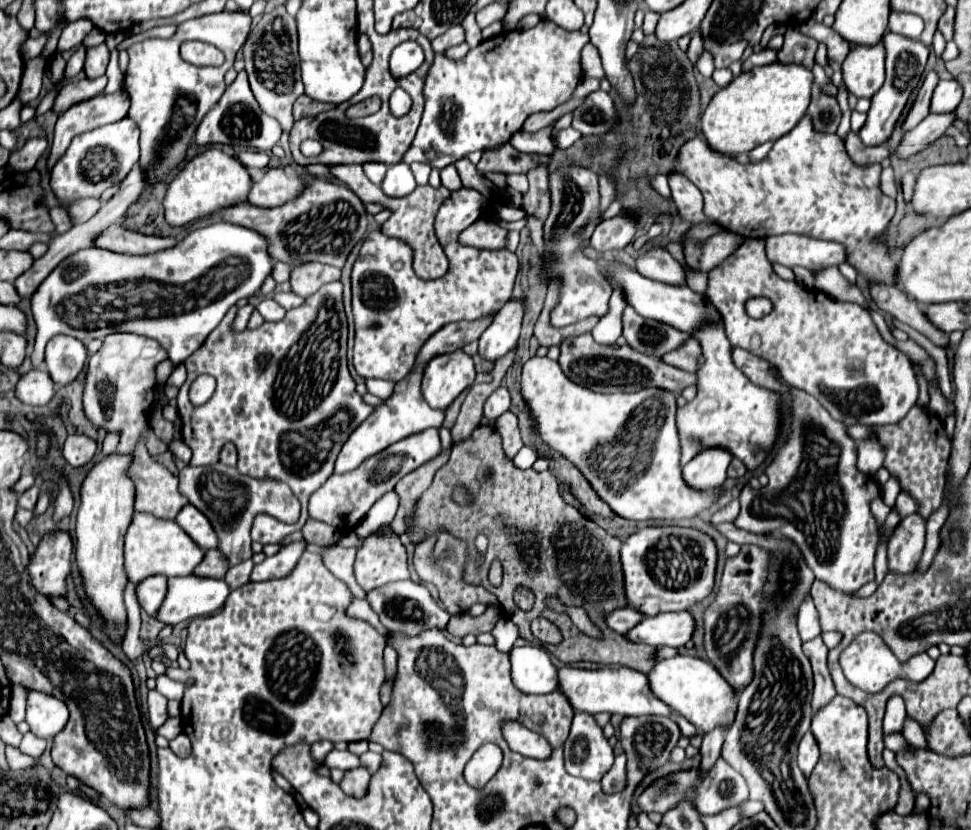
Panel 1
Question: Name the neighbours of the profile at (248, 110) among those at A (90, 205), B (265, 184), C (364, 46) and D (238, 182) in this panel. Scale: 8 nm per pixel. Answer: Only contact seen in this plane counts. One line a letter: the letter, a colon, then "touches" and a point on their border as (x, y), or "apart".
A: apart
B: apart
C: apart
D: touches (212, 146)

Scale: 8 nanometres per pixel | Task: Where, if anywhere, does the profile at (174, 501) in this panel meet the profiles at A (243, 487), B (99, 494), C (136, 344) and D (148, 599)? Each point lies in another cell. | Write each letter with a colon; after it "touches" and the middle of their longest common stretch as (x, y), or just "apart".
A: touches (180, 490)
B: touches (133, 481)
C: touches (145, 446)
D: apart

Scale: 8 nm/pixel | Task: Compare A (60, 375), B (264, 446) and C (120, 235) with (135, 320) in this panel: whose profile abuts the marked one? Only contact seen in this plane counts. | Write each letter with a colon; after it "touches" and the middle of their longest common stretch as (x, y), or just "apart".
A: touches (61, 334)
B: touches (208, 334)
C: touches (136, 254)

